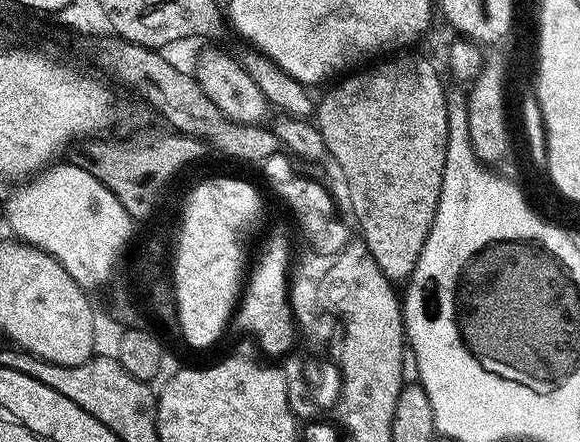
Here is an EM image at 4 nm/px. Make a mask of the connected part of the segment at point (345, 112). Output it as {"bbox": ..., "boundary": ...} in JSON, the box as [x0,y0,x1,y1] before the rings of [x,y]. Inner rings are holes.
{"bbox":[313,53,448,283],"boundary":[[[401,53],[395,59],[383,61],[373,65],[359,73],[352,72],[336,87],[331,87],[323,95],[323,100],[318,100],[313,122],[318,127],[321,136],[324,137],[327,146],[327,154],[339,165],[339,169],[347,185],[347,193],[351,203],[351,209],[363,231],[361,237],[365,243],[367,251],[377,261],[378,267],[388,280],[392,283],[406,282],[410,278],[413,269],[416,267],[417,257],[420,256],[421,249],[424,247],[424,241],[428,239],[429,229],[432,228],[436,217],[437,205],[440,201],[441,185],[444,183],[445,155],[447,153],[448,143],[448,92],[445,93],[445,87],[434,63],[421,55],[407,55],[411,53]]]}

